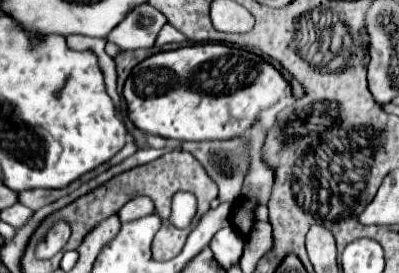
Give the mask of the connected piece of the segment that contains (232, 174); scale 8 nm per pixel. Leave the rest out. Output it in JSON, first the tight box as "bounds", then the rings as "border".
{"bounds":[181,138,251,202],"border":[[[249,138],[183,142],[181,150],[201,160],[209,178],[219,188],[219,202],[233,202],[241,196],[241,186],[251,164]]]}

